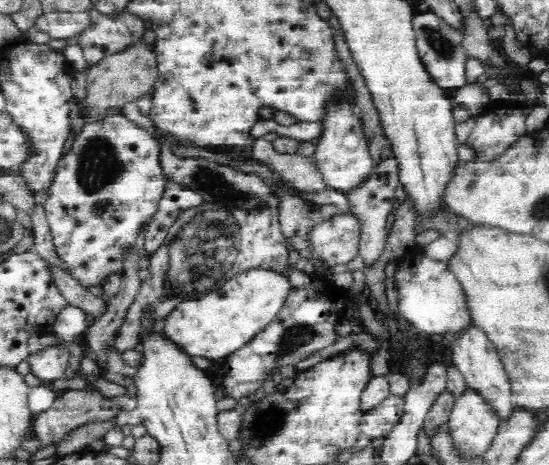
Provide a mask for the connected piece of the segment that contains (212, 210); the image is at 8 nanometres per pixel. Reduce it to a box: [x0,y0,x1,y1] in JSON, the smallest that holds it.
[109,203,295,352]

